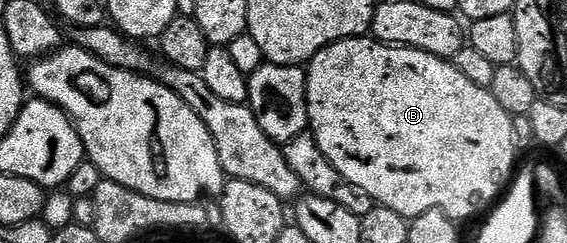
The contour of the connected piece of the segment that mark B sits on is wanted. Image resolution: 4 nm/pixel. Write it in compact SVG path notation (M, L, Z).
M374 37L346 38L343 42L334 42L326 46L317 56L312 58L307 71L307 121L309 133L317 140L317 148L325 152L329 164L337 170L350 186L363 191L370 196L372 203L378 204L382 209L392 210L400 214L402 218L414 220L420 218L430 210L444 210L444 212L456 220L471 218L486 211L492 204L500 201L501 195L508 189L515 166L515 118L497 104L497 100L491 95L490 89L470 82L450 61L435 58L426 54L424 50L410 50L407 46L384 46L382 42L375 41Z

